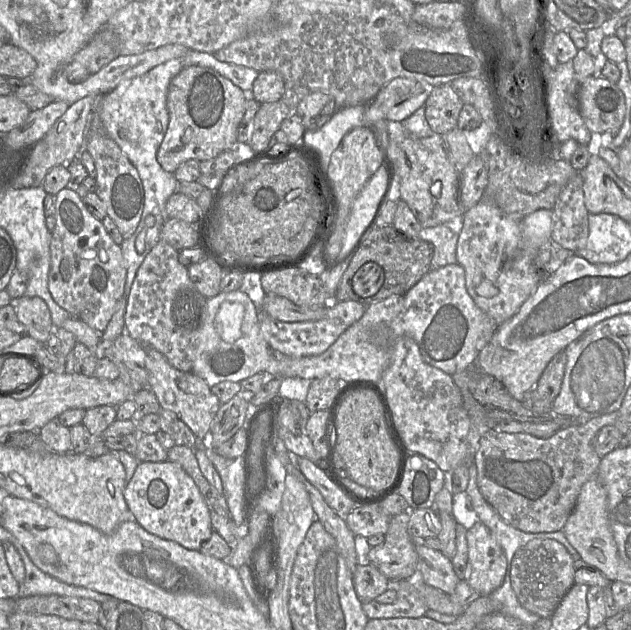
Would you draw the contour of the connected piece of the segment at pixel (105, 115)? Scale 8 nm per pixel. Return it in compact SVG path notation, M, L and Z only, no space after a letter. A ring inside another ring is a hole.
M188 50L179 58L168 60L141 76L123 81L114 90L99 97L95 103L93 112L98 113L107 134L136 167L144 188L144 207L138 227L121 244L122 254L127 264L125 295L129 295L137 271L146 255L160 240L161 228L167 220L165 212L167 200L177 191L180 183L173 173L165 171L158 163L157 151L169 124L167 93L170 81L183 68L191 65L214 69L249 95L251 95L253 83L259 74L255 69L249 67L221 62L213 54ZM150 214L155 216L156 222L153 227L147 229L144 252L139 253L135 248L135 241L144 230L146 217Z

